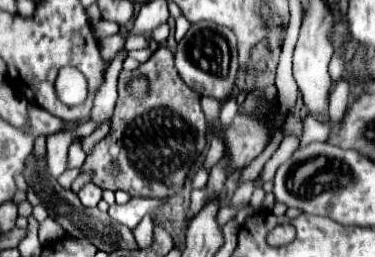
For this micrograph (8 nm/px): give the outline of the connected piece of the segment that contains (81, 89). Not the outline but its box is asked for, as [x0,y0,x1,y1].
[57,67,87,105]

